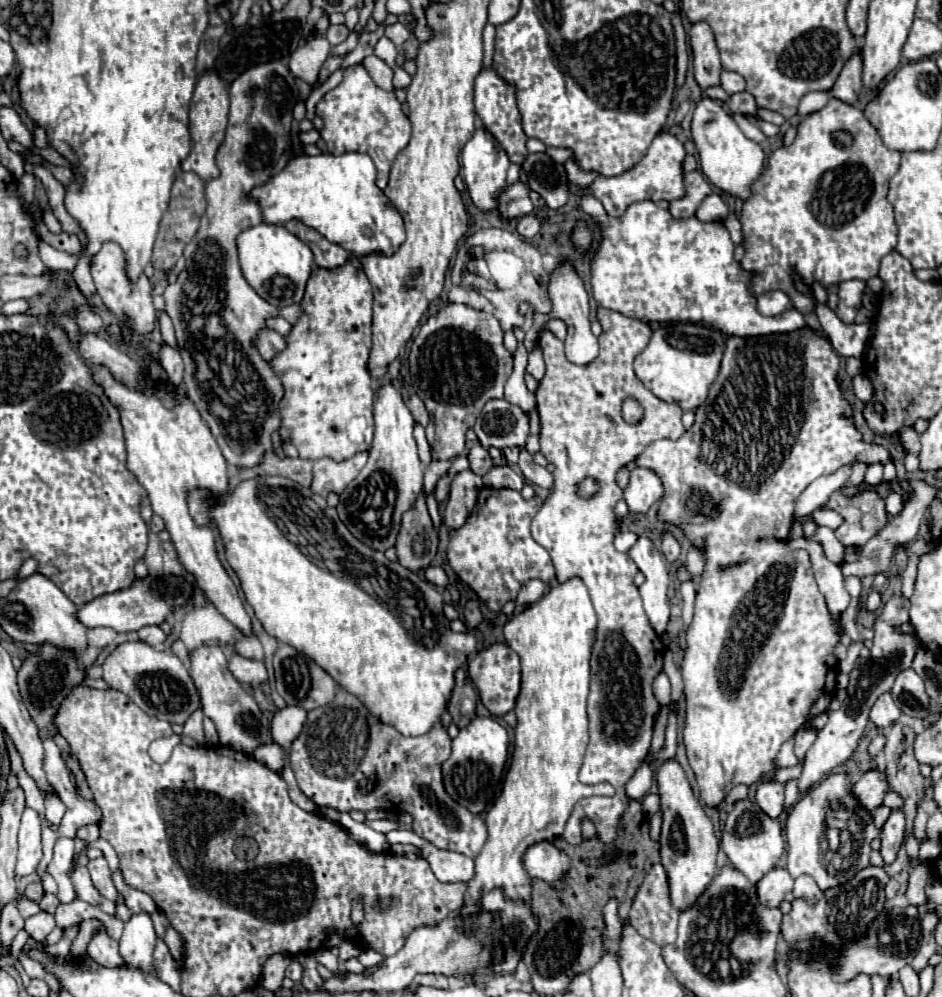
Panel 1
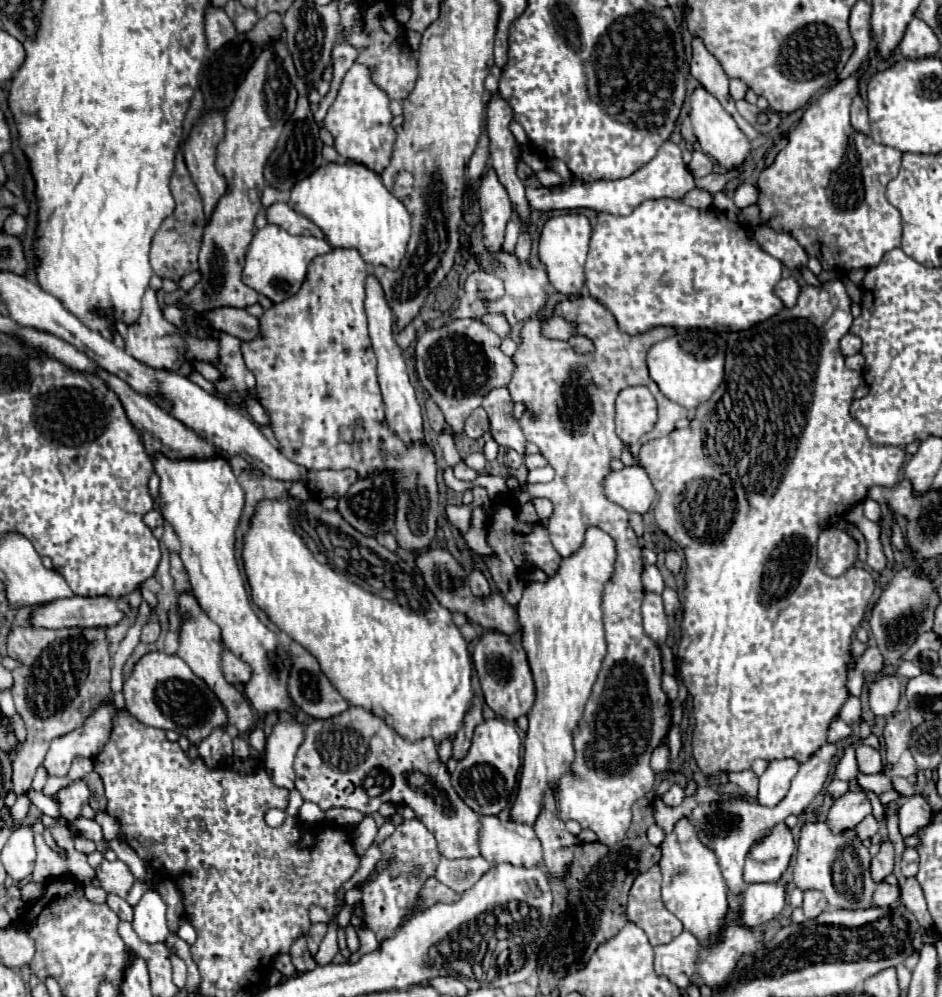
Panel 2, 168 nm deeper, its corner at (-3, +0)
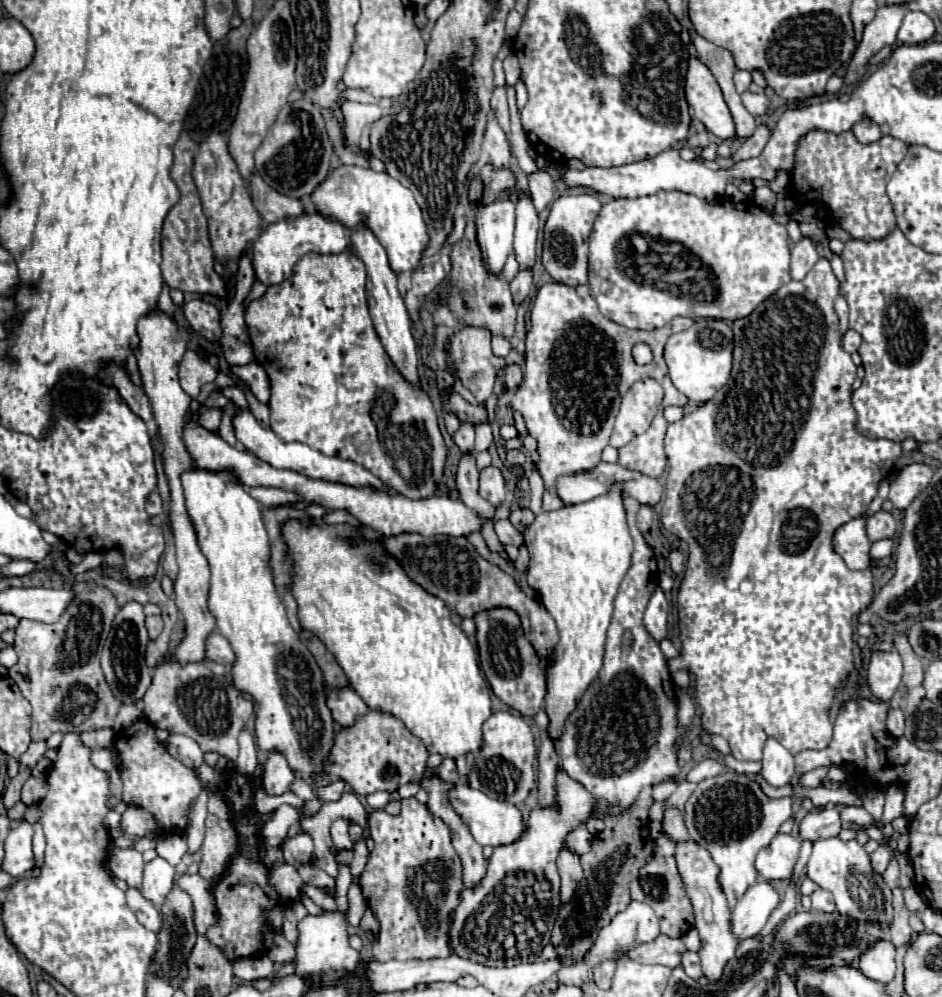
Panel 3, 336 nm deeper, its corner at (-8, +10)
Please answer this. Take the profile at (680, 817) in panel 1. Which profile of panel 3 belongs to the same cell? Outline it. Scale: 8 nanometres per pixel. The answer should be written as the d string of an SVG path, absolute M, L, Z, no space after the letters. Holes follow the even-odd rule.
M692 841L686 845L676 845L676 861L678 871L682 873L682 879L686 883L686 891L690 893L690 901L696 915L696 929L700 933L700 959L702 959L702 973L710 981L718 981L722 977L722 971L726 963L734 957L734 951L738 947L738 941L730 929L730 909L726 905L726 897L718 885L718 867L714 861L710 861L710 853L706 853L700 845L694 845Z

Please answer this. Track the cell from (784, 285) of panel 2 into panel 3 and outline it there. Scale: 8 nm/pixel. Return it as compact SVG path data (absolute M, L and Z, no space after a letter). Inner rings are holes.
M802 237L794 247L792 247L792 265L790 265L790 275L794 281L800 281L806 277L806 273L814 267L814 263L820 259L818 245L810 237Z

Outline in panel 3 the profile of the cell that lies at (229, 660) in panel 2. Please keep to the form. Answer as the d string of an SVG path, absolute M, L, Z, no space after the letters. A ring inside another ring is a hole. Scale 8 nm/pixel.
M210 633L206 639L206 657L222 663L222 665L232 665L234 663L234 651L230 643L220 635L220 633Z

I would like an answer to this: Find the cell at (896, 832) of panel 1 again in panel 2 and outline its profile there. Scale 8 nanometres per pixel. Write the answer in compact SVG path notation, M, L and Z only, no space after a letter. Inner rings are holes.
M891 841L881 843L879 853L871 861L871 875L873 875L875 883L879 883L881 879L885 879L893 871L893 859L895 859L895 847L893 847L893 843Z

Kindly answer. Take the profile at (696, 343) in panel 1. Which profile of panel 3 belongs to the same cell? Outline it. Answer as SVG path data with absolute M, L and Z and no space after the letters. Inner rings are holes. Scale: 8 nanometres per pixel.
M698 319L690 329L674 333L664 347L664 359L670 369L674 387L698 405L710 401L716 395L716 391L722 389L730 379L732 349L732 329L726 321L720 319Z

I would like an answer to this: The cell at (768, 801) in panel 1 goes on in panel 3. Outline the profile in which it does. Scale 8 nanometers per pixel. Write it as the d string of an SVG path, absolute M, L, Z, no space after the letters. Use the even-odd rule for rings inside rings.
M768 739L764 745L764 755L762 755L762 769L760 775L764 777L764 781L772 787L782 787L786 783L790 783L790 779L794 777L794 757L792 753L782 747L776 739Z

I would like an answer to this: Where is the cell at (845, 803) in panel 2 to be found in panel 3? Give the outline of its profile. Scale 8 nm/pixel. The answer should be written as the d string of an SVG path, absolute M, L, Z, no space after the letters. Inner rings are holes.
M844 805L826 807L818 813L808 813L802 823L798 823L798 837L804 841L820 841L828 837L836 837L842 829L840 811Z

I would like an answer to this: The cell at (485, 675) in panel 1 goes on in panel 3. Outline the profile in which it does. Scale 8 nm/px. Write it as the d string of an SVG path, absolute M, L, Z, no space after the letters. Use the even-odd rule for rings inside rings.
M494 607L474 615L476 639L480 649L480 669L486 673L494 695L524 717L536 717L546 695L546 677L538 665L534 647L526 641L520 617L514 609Z

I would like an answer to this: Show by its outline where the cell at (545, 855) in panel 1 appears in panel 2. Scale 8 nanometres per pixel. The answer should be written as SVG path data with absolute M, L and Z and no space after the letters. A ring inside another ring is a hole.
M481 817L481 855L489 863L511 863L517 867L539 867L543 865L543 847L537 839L533 827L513 823L511 819L499 819L499 817Z

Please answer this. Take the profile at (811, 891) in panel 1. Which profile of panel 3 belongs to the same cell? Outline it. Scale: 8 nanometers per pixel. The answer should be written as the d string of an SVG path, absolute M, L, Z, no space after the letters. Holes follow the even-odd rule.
M816 889L812 893L812 911L824 911L824 913L834 913L834 901L826 889Z

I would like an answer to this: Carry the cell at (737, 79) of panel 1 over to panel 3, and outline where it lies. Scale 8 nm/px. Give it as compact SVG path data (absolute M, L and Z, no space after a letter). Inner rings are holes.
M736 71L734 73L734 85L736 85L736 91L738 93L744 93L752 83L752 77L748 71Z

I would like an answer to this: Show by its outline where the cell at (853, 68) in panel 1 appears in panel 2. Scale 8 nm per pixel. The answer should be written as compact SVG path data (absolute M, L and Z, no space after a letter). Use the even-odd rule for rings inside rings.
M857 95L851 103L851 125L861 131L861 133L869 133L869 117L867 117L867 105L861 99L861 95Z

